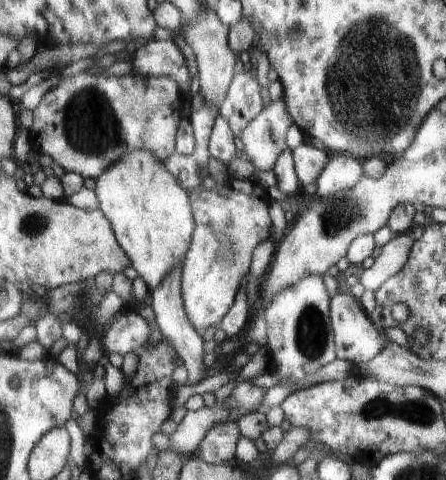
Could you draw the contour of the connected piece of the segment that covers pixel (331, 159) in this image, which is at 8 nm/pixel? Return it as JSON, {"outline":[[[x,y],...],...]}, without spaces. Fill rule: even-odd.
{"outline":[[[329,153],[321,175],[317,178],[315,198],[328,198],[337,191],[351,189],[364,175],[362,161],[347,154]]]}

